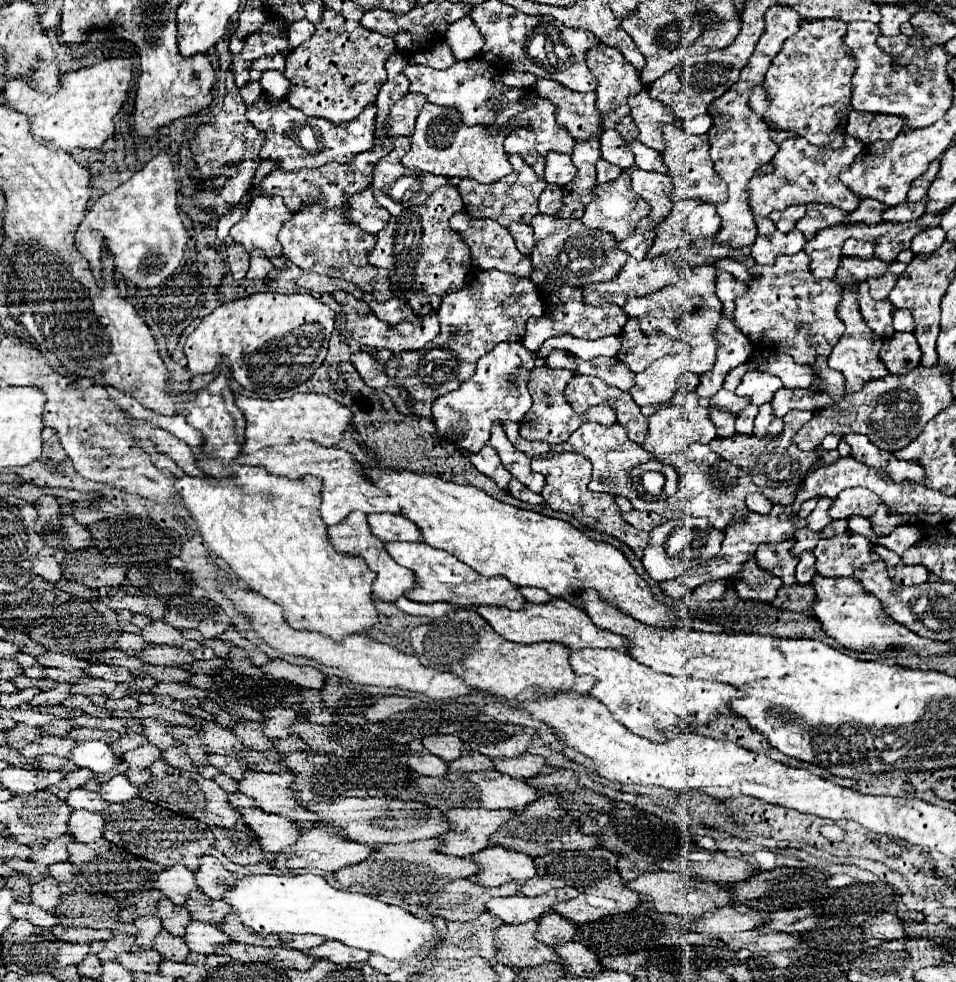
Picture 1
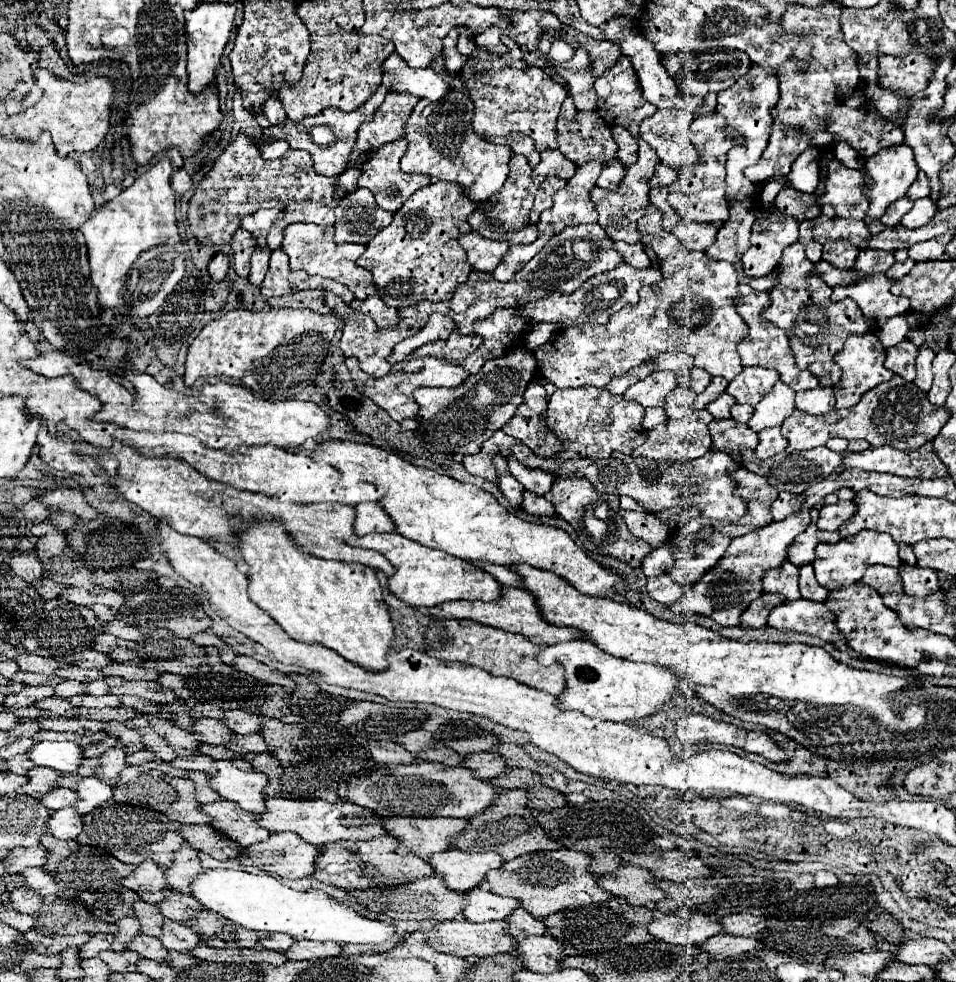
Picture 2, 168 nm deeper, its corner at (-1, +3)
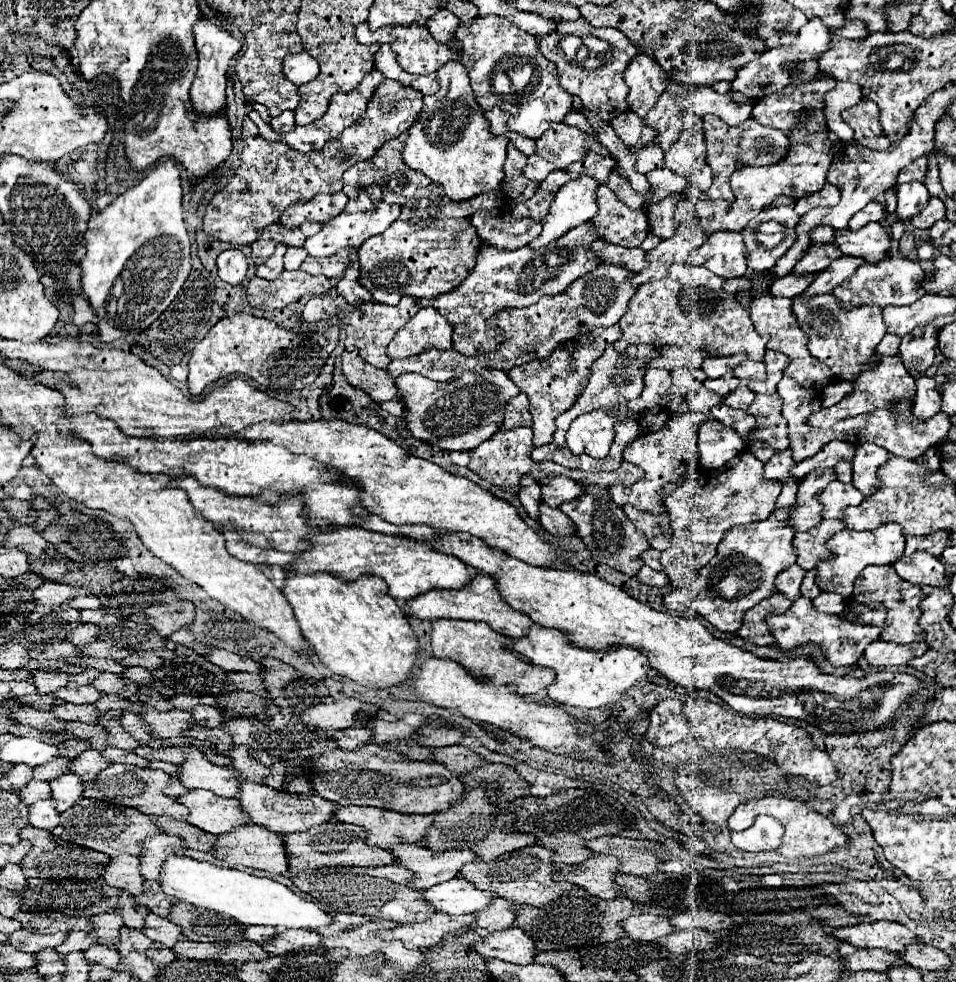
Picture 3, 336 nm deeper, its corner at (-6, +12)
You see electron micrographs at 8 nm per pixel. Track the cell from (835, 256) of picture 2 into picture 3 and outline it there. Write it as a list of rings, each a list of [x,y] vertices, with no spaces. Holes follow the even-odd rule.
[[[813,244],[809,248],[809,252],[797,262],[795,268],[801,272],[805,272],[805,270],[821,272],[831,264],[831,260],[837,260],[841,256],[843,256],[843,252],[839,250],[837,244]]]

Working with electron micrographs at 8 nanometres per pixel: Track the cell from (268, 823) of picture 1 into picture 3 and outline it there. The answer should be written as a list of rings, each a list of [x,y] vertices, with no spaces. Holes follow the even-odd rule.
[[[191,790],[177,800],[191,810],[189,824],[217,836],[251,824],[249,814],[241,810],[237,798],[221,798],[209,790]]]

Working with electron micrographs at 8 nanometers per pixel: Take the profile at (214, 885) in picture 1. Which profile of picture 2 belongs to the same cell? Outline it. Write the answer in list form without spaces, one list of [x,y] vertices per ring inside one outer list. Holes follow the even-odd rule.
[[[184,843],[174,855],[174,865],[166,867],[164,875],[166,875],[166,883],[170,889],[180,891],[180,893],[190,893],[188,881],[196,877],[200,871],[202,867],[200,867],[198,853],[188,843]]]

